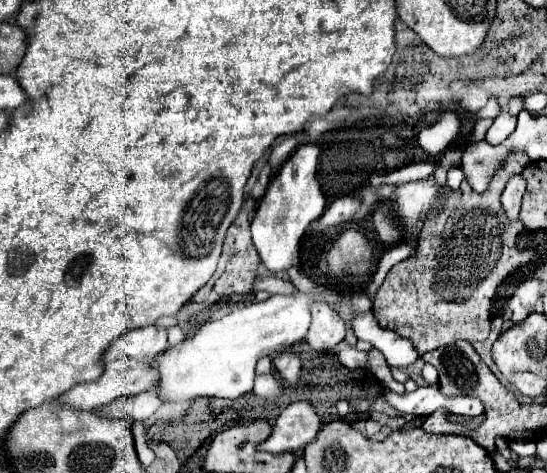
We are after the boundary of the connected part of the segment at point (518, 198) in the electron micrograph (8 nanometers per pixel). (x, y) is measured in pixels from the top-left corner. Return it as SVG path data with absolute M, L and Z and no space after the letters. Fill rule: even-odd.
M514 174L514 176L508 180L508 184L506 184L504 192L502 192L502 206L504 206L506 216L508 216L510 220L518 218L520 202L522 202L522 194L524 194L524 190L526 190L526 182L524 182L524 178L522 178L520 174Z

